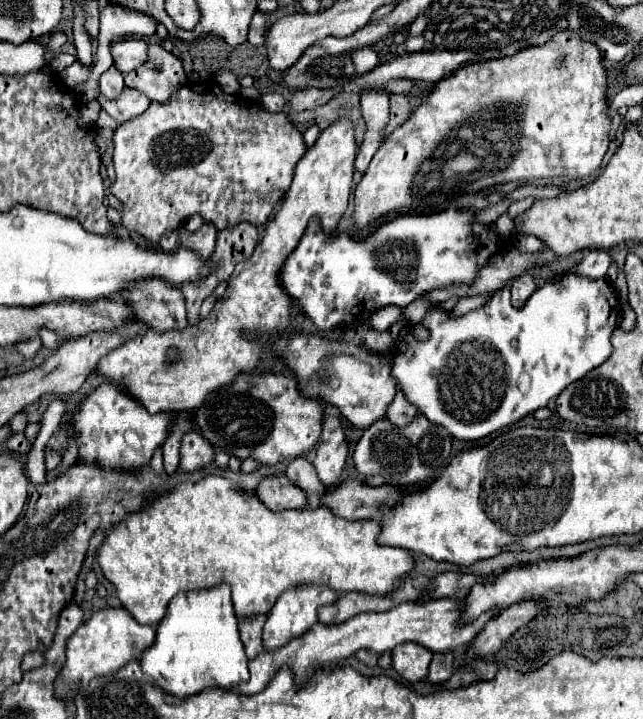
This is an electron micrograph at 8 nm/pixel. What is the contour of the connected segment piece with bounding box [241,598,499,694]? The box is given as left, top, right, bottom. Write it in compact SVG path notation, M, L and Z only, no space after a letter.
M437 598L437 600L429 600L429 602L421 602L421 604L405 602L387 612L357 614L357 618L351 618L343 624L315 622L311 630L301 634L301 638L295 638L293 642L287 642L285 646L281 646L281 650L277 650L277 654L269 654L269 650L261 650L261 654L257 654L257 658L249 660L251 678L241 684L241 694L261 692L269 684L273 674L285 664L293 666L297 682L303 684L313 674L313 666L335 664L339 660L349 658L351 654L355 654L361 648L375 650L377 654L383 654L383 652L391 652L397 644L417 642L433 652L445 652L449 648L455 650L463 644L469 644L483 630L483 622L487 624L493 616L499 614L499 610L493 608L489 612L481 614L473 622L463 622L463 610L465 610L463 600Z

